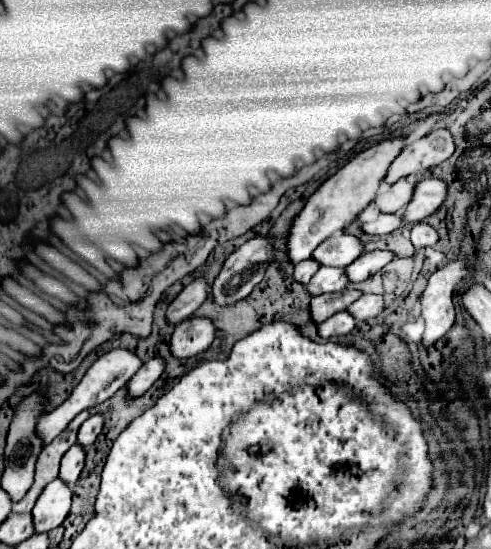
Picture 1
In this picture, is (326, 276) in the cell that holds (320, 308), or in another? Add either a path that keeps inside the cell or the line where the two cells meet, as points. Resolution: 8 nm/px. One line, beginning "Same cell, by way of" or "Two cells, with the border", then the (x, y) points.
Two cells, with the border (312, 298), (318, 297), (319, 295), (344, 291), (349, 286)

